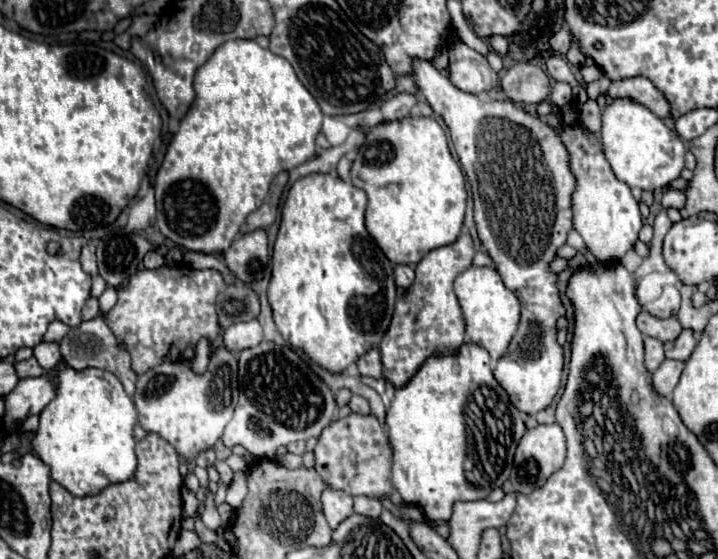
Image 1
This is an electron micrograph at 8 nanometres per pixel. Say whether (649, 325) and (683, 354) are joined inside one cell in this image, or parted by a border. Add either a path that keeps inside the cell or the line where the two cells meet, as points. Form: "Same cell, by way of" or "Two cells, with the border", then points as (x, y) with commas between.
Two cells, with the border (664, 343), (675, 340), (675, 338), (677, 338), (677, 336), (679, 336), (679, 334), (681, 333), (681, 330), (684, 329)

